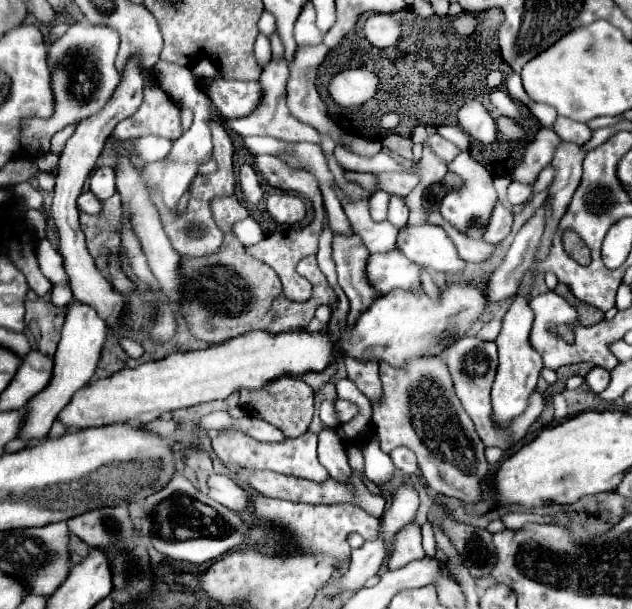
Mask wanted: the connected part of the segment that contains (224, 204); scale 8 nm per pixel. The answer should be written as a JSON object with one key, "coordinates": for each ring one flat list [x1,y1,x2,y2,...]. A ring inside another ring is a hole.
{"coordinates":[[234,196,212,200,210,208,214,210,216,224,226,234,220,250,202,258,190,258,190,256,180,258,180,272,184,278,186,292,182,292,184,296,182,300,178,300,178,306,194,338,210,342,210,344,218,344,234,336,246,334,250,330,268,330,272,334,300,330,300,328,306,328,306,324,314,318,314,312,318,306,322,304,330,306,336,302,336,294,328,286,324,274,320,272,316,264,316,256,304,258,304,278,310,280,310,284,314,286,312,298,304,304,294,304,286,300,282,296,282,284,276,272,264,262,248,256,244,252,244,246,232,234,234,222,248,216,246,208]]}

